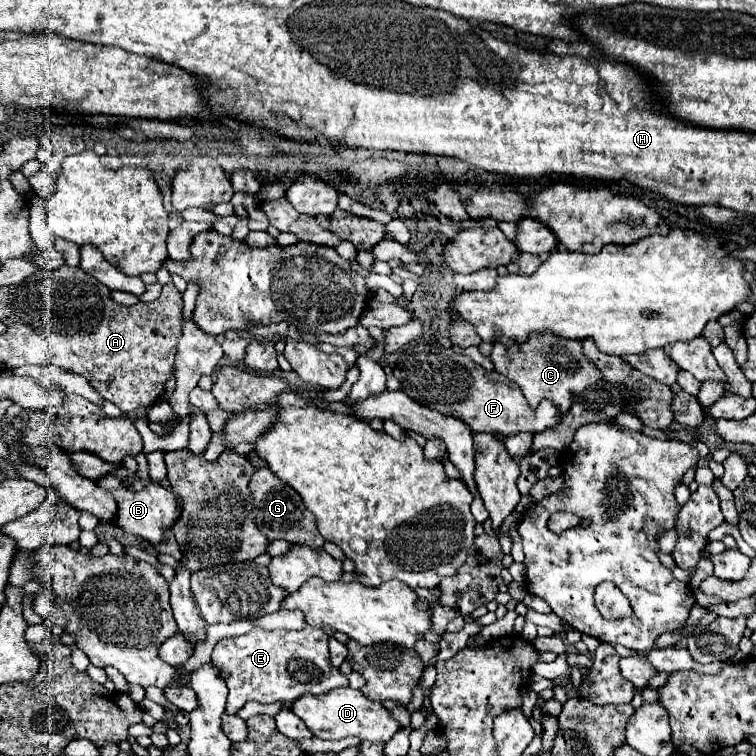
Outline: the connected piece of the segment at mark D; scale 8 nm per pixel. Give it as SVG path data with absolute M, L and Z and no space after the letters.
M338 687L334 691L328 691L324 695L302 695L292 703L292 711L306 723L306 727L320 739L336 741L350 735L362 737L366 741L384 741L388 743L392 735L400 729L400 725L392 719L392 715L382 709L380 703L370 701L360 691L354 691L350 687Z

